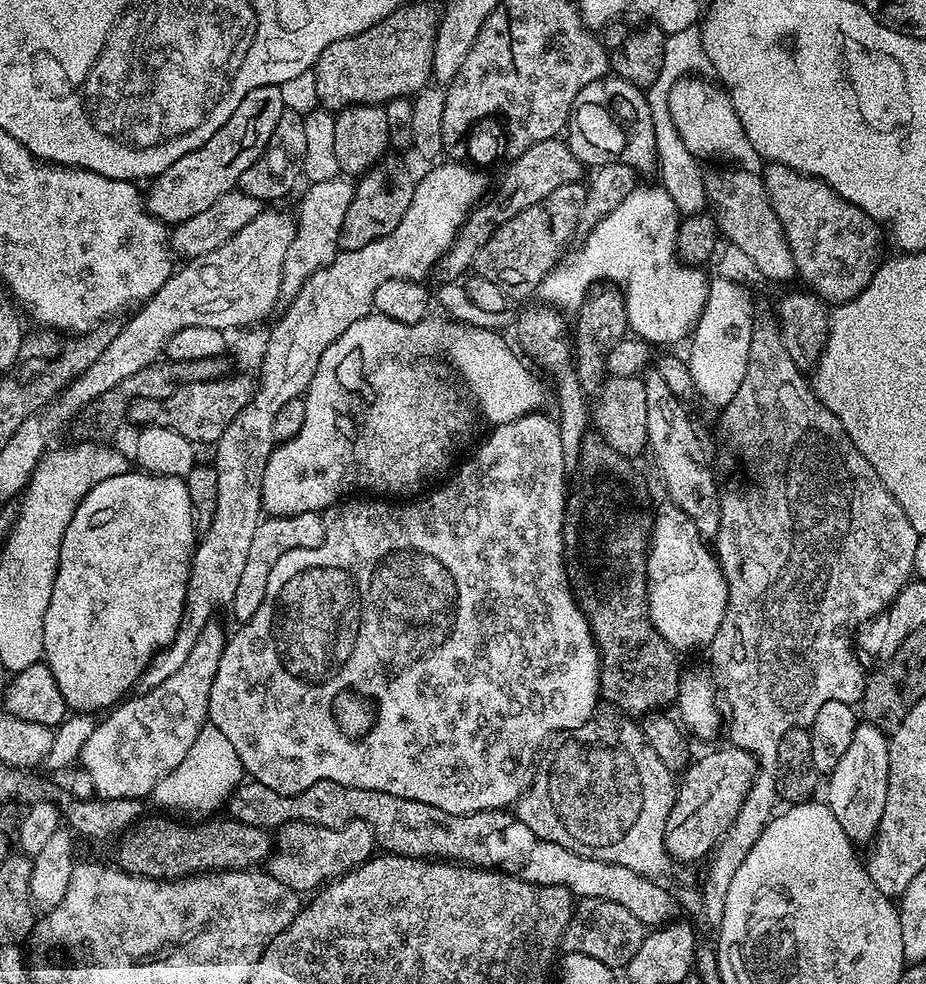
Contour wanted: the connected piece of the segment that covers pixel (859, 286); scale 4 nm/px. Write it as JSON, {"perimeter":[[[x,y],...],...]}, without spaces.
{"perimeter":[[[775,162],[769,163],[767,167],[763,169],[762,175],[764,177],[764,189],[768,195],[768,200],[772,204],[774,214],[778,214],[778,222],[786,234],[786,240],[790,246],[790,252],[794,258],[796,273],[799,276],[799,279],[804,279],[805,282],[809,284],[807,287],[829,305],[835,306],[837,304],[846,304],[848,301],[854,299],[854,297],[862,291],[869,282],[871,282],[872,276],[876,273],[877,268],[879,268],[882,263],[882,255],[880,256],[880,232],[882,236],[881,225],[868,217],[860,208],[855,208],[853,204],[846,202],[826,182],[816,180],[813,176],[802,176],[799,172],[795,172],[794,169]]]}

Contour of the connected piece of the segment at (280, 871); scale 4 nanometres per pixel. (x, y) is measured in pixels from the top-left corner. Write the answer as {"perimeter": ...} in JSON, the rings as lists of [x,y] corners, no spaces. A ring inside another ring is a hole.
{"perimeter":[[[291,820],[288,824],[281,824],[275,833],[274,851],[266,861],[266,871],[268,875],[278,878],[282,886],[290,886],[290,890],[297,894],[312,894],[333,878],[339,878],[372,859],[377,848],[374,830],[361,820],[350,822],[345,828],[323,828]]]}

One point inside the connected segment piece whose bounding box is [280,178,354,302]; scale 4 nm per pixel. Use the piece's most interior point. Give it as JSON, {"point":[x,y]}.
{"point":[323,208]}

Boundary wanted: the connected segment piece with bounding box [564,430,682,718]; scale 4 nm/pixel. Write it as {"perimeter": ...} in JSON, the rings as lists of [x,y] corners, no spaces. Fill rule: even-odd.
{"perimeter":[[[589,430],[584,436],[581,444],[581,454],[578,458],[577,468],[574,471],[576,481],[571,481],[566,492],[566,503],[564,506],[564,568],[568,571],[568,582],[572,585],[572,594],[576,598],[580,609],[584,611],[585,618],[592,631],[592,637],[596,639],[596,651],[600,654],[600,695],[613,708],[619,708],[621,712],[627,712],[633,718],[643,718],[657,710],[667,709],[667,704],[677,699],[680,694],[680,673],[681,657],[675,648],[669,645],[665,638],[651,624],[648,616],[648,580],[647,580],[647,556],[649,540],[652,538],[653,513],[648,512],[648,488],[640,484],[640,476],[629,457],[618,454],[607,442],[601,438],[600,433]]]}

